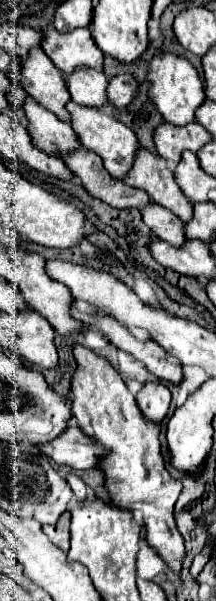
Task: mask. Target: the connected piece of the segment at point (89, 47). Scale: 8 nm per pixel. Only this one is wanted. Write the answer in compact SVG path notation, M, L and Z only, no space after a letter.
M46 28L44 38L46 46L42 50L66 76L78 68L104 70L104 52L96 46L88 28L70 34L58 34L58 30Z

